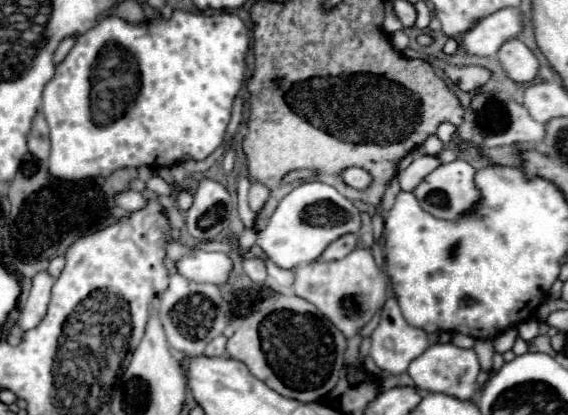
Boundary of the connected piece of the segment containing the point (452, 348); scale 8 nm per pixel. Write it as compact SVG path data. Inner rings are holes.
M435 343L429 349L425 349L425 353L421 353L417 359L413 359L409 363L407 373L411 375L411 379L415 381L415 385L419 389L431 391L431 393L445 393L445 395L453 395L459 399L471 399L477 391L475 387L475 379L479 375L481 367L479 367L479 359L475 355L473 349L461 349L453 343Z

